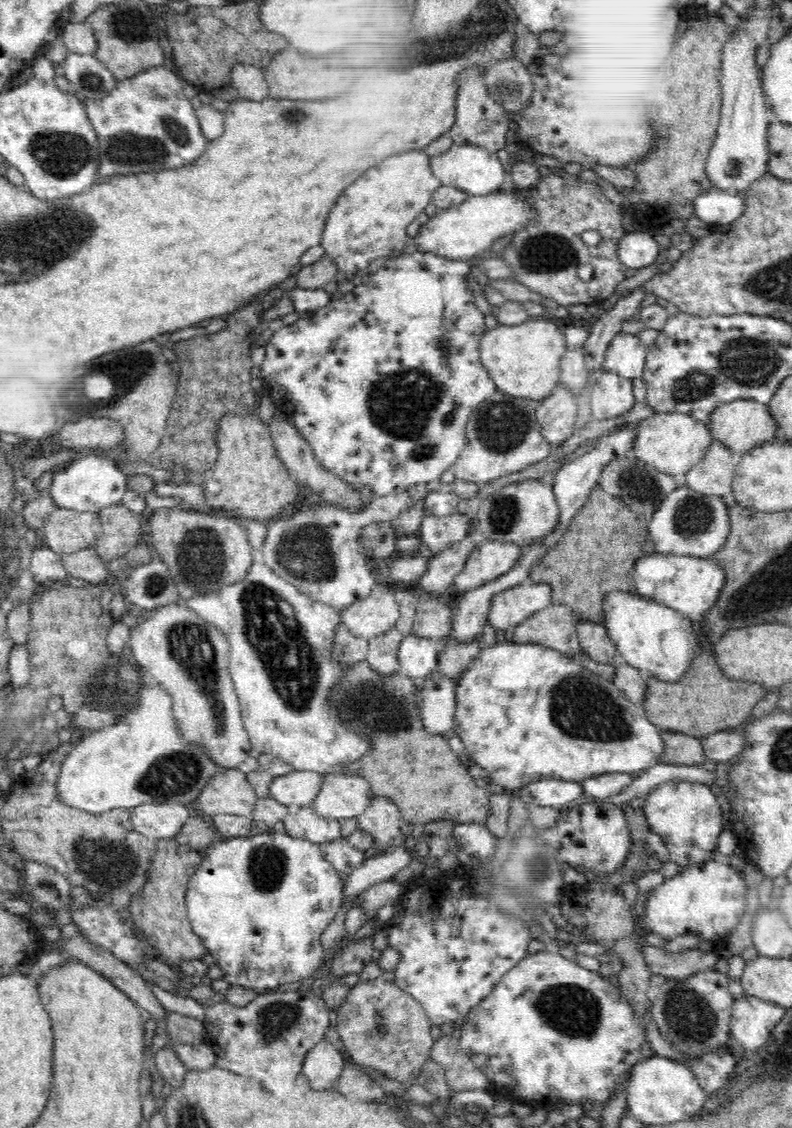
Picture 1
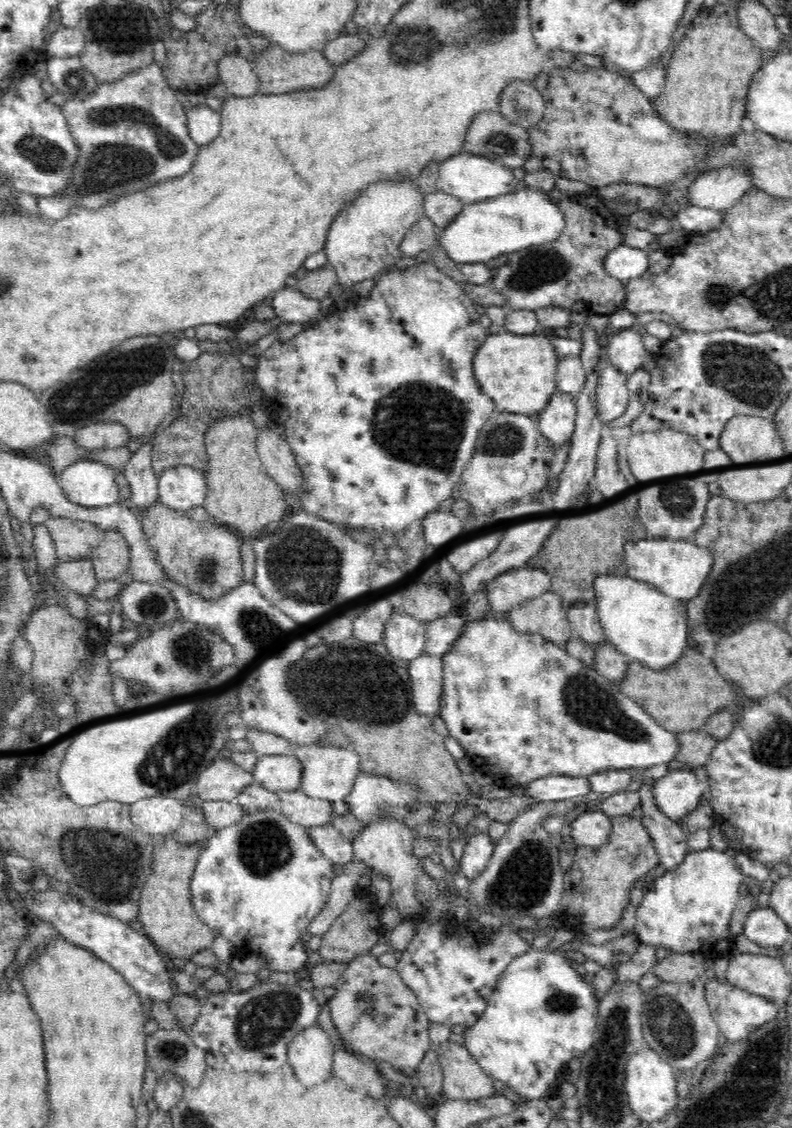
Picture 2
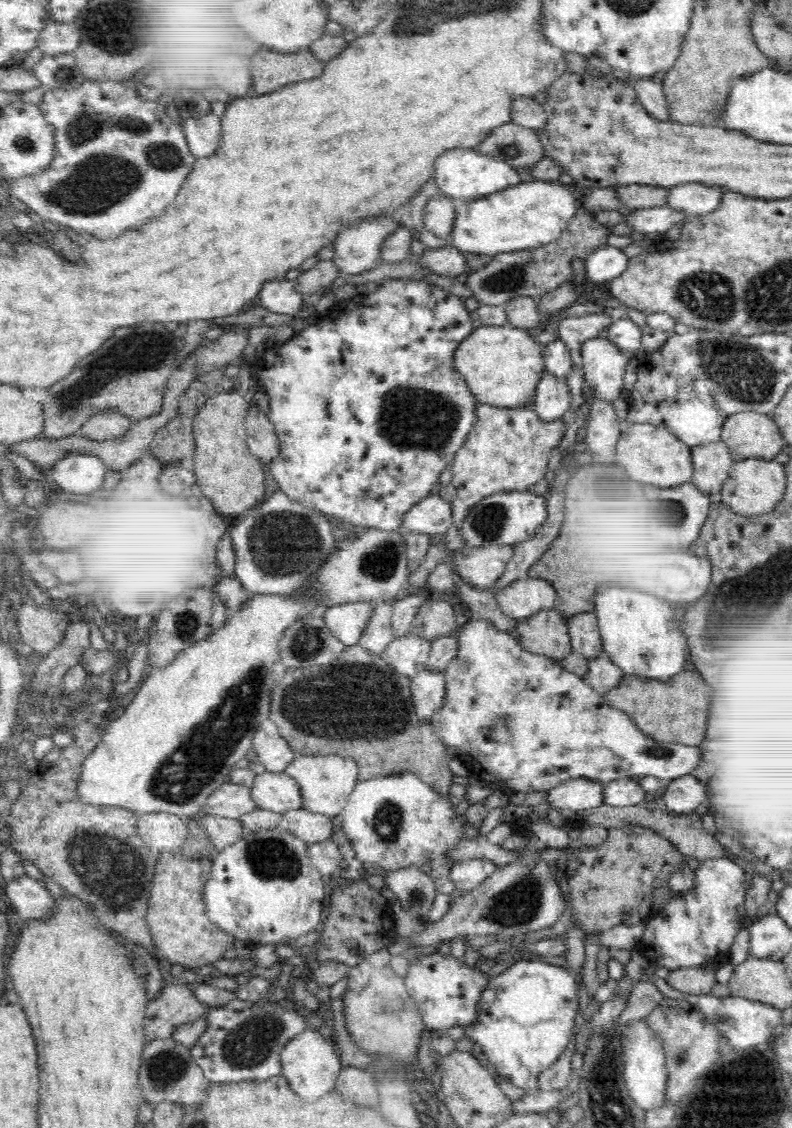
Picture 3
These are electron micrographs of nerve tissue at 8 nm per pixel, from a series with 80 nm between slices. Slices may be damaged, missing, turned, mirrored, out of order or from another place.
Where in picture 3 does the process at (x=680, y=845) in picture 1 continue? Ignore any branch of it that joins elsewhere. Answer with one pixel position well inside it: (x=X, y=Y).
(x=682, y=795)

